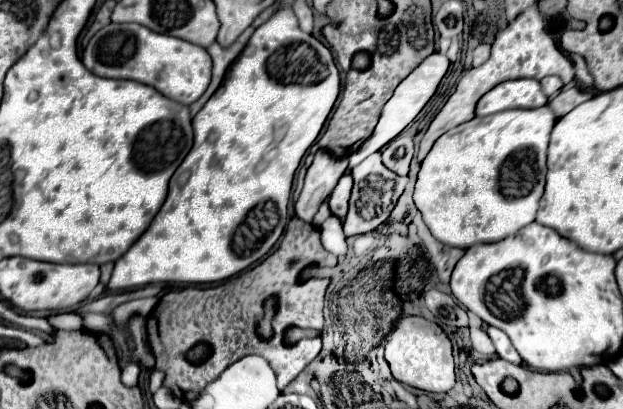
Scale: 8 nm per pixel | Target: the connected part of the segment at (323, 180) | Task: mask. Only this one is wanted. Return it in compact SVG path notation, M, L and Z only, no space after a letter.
M318 149L312 165L308 167L304 189L296 201L296 215L312 223L318 207L330 197L338 179L348 169L348 157L334 157L330 151Z

